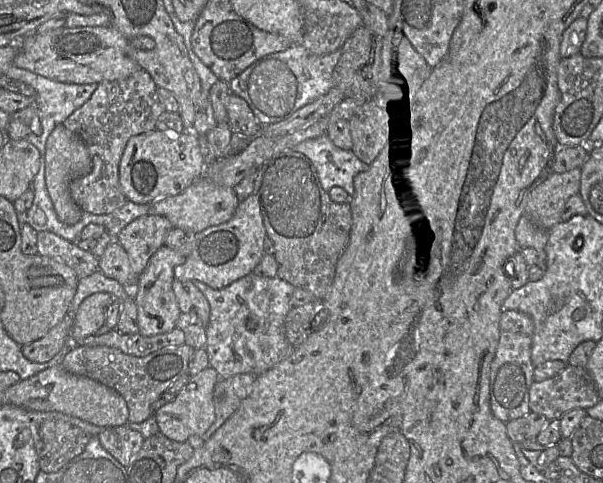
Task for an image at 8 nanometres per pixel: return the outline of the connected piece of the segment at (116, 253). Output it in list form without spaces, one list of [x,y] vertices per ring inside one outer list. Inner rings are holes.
[[[115,239],[107,246],[100,258],[99,270],[129,290],[136,284],[136,275],[131,268],[129,256]]]

